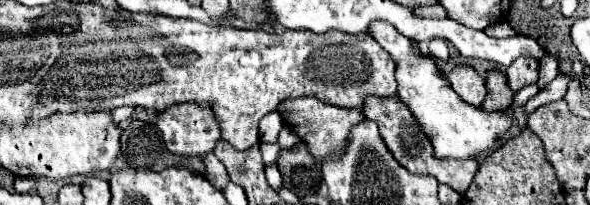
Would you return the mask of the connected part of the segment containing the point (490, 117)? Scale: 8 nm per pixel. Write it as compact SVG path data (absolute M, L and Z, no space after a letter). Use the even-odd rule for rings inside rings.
M373 21L367 29L373 39L395 59L395 79L397 79L397 97L403 101L411 113L415 115L415 121L419 127L423 127L423 133L431 139L433 151L437 159L475 159L481 153L489 151L501 133L507 133L513 125L513 111L527 103L531 95L539 91L537 85L523 87L513 97L513 105L503 111L483 111L481 107L471 107L469 103L463 103L459 95L449 85L447 77L441 75L439 65L433 57L425 57L407 37L397 33L397 29L385 21Z

